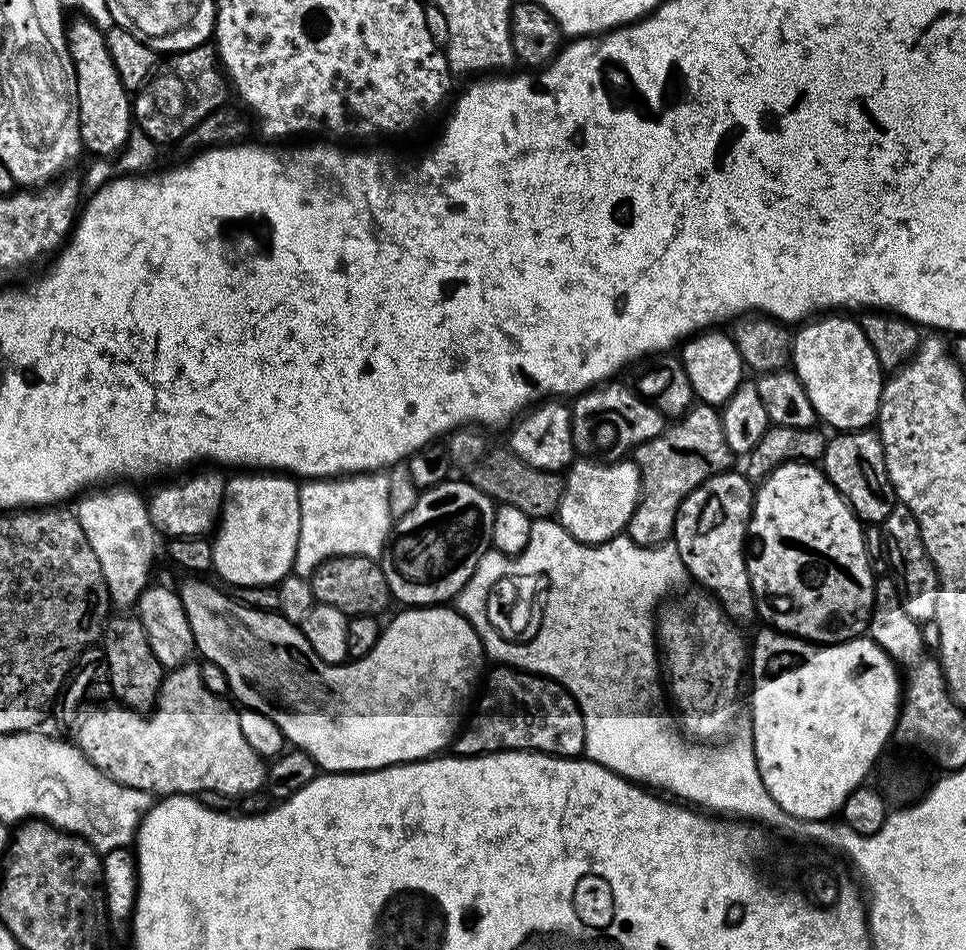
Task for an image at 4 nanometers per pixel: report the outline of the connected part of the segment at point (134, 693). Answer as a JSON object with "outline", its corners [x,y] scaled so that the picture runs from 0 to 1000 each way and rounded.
{"outline":[[[142,649],[115,654],[109,660],[106,679],[110,688],[110,714],[119,736],[131,745],[141,748],[154,748],[159,742],[161,732],[170,713],[170,704],[154,680],[154,674],[147,656]]]}

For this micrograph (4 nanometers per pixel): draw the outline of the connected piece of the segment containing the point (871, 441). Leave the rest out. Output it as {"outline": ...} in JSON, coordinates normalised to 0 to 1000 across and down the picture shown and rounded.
{"outline":[[[901,453],[864,456],[857,464],[849,491],[893,551],[913,552],[927,534],[927,518],[917,495],[916,474],[908,456]]]}

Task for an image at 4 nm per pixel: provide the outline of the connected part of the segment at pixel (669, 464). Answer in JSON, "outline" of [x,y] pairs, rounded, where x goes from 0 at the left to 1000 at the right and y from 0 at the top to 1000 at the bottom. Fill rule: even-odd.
{"outline":[[[681,458],[670,467],[661,467],[656,473],[657,496],[660,498],[663,509],[663,526],[659,528],[655,543],[648,555],[648,563],[667,577],[674,577],[676,573],[688,572],[696,564],[696,555],[702,541],[705,526],[727,508],[723,503],[723,491],[733,491],[733,480],[729,484],[727,478],[718,478],[718,474],[704,472],[700,467],[692,467],[694,463],[687,458]],[[718,480],[725,480],[718,484]],[[712,495],[718,495],[712,499]]]}

